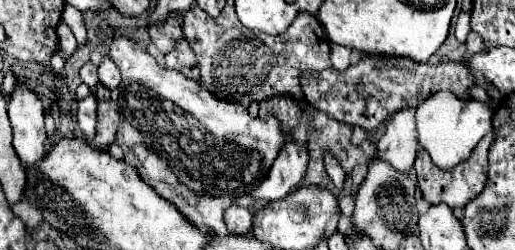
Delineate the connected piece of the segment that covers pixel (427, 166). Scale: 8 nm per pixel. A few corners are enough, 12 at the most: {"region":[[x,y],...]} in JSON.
{"region":[[487,133],[471,157],[435,167],[419,149],[413,167],[425,201],[465,207],[487,181]]}

